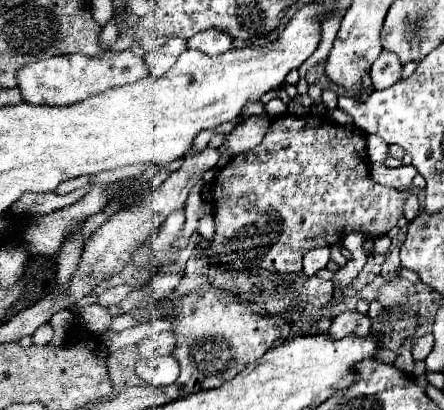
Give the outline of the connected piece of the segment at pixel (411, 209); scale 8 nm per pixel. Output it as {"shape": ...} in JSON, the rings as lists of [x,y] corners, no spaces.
{"shape":[[[410,192],[408,200],[406,200],[406,206],[404,206],[404,216],[406,216],[406,220],[410,222],[410,220],[414,220],[418,214],[420,214],[418,198],[416,198],[416,194],[412,194],[412,192]]]}

